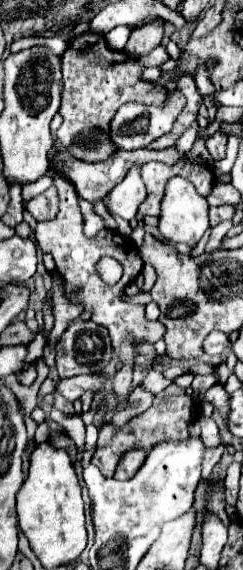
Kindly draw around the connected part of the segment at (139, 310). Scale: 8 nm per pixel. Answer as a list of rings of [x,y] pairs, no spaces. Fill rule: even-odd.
[[[53,176],[53,184],[59,192],[59,214],[49,222],[39,222],[37,224],[35,240],[37,240],[37,246],[41,248],[41,252],[51,254],[55,258],[57,272],[67,282],[67,288],[69,290],[81,288],[81,292],[69,292],[69,302],[81,302],[85,306],[85,310],[93,312],[91,320],[105,326],[111,332],[113,350],[115,350],[115,354],[119,354],[119,358],[123,362],[123,368],[113,378],[113,392],[119,398],[119,404],[117,404],[115,412],[121,412],[123,406],[127,404],[127,398],[129,398],[131,390],[133,390],[131,374],[133,374],[133,358],[135,358],[135,352],[137,352],[137,344],[139,342],[155,344],[157,340],[163,338],[165,328],[163,328],[161,322],[151,322],[151,320],[145,318],[145,306],[135,306],[135,304],[127,304],[127,302],[121,300],[121,294],[123,294],[125,286],[129,282],[133,282],[139,276],[141,268],[143,268],[139,252],[135,252],[133,240],[121,236],[113,230],[109,230],[111,240],[105,240],[109,236],[87,238],[83,234],[83,216],[81,216],[81,210],[79,210],[79,198],[77,198],[75,188],[63,176]],[[103,256],[111,256],[123,266],[123,276],[115,286],[107,286],[97,274],[97,262]]]

